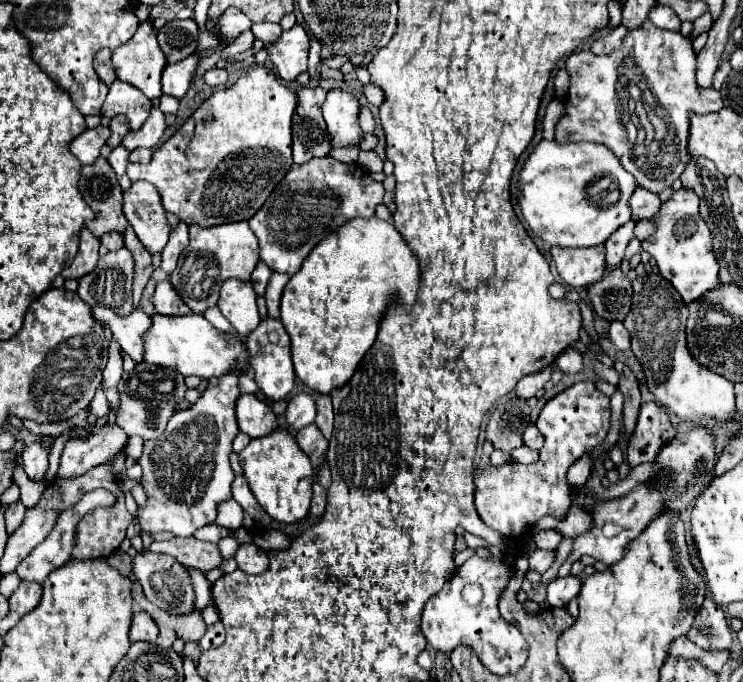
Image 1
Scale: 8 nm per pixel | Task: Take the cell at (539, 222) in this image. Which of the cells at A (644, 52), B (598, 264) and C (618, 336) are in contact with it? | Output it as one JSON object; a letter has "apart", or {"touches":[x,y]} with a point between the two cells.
{"A":{"touches":[609,149]},"B":{"touches":[576,246]},"C":"apart"}

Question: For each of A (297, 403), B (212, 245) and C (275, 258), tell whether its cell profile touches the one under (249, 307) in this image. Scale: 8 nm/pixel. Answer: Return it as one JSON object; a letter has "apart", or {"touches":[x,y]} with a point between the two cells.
{"A":"apart","B":{"touches":[228,279]},"C":"apart"}

